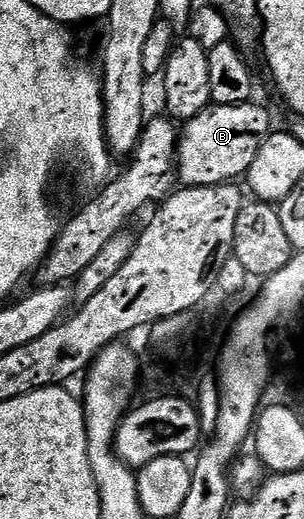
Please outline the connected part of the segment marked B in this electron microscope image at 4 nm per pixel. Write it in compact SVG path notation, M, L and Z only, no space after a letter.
M255 101L243 102L241 106L213 104L198 116L191 118L189 122L183 123L182 137L178 142L178 178L185 187L223 186L235 183L247 175L254 158L258 156L259 149L273 129L271 116L262 107L256 105Z

